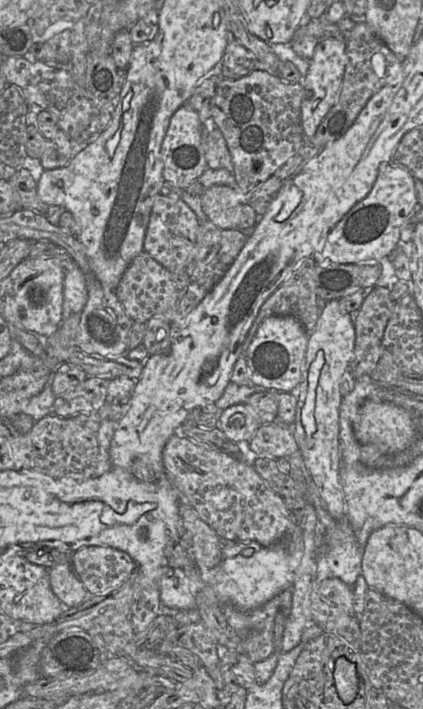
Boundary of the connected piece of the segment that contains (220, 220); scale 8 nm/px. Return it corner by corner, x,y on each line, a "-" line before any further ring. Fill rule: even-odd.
213,185
205,189
201,202
204,213
219,229
237,229
242,207
250,202
250,194
225,185

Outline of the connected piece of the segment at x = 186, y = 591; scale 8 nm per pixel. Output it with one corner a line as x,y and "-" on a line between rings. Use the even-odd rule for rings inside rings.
166,566
160,578
161,602
171,608
196,608
196,598
190,590
190,579
181,568

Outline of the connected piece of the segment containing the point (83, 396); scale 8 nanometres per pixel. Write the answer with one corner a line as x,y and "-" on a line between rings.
88,376
74,389
56,396
52,414
61,418
74,418
82,413
98,413
107,402
110,381

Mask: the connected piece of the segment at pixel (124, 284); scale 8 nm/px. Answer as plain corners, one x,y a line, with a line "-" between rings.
142,251
131,261
116,287
115,293
134,322
146,323
152,317
157,316
165,317
170,321
176,319
176,306
180,292
171,279
170,271
146,251

